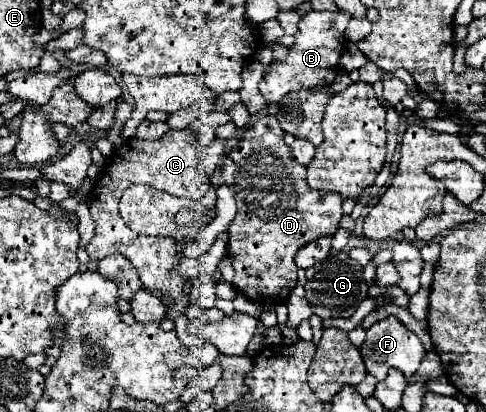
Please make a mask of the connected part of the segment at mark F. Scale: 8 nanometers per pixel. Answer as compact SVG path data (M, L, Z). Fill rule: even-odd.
M388 317L384 321L374 323L366 331L366 341L360 347L360 353L364 357L364 363L366 363L368 373L374 375L378 381L382 381L386 377L386 365L400 369L406 379L412 377L418 371L418 365L420 365L422 357L426 355L426 349L422 345L422 341L414 333L410 333L396 317Z

